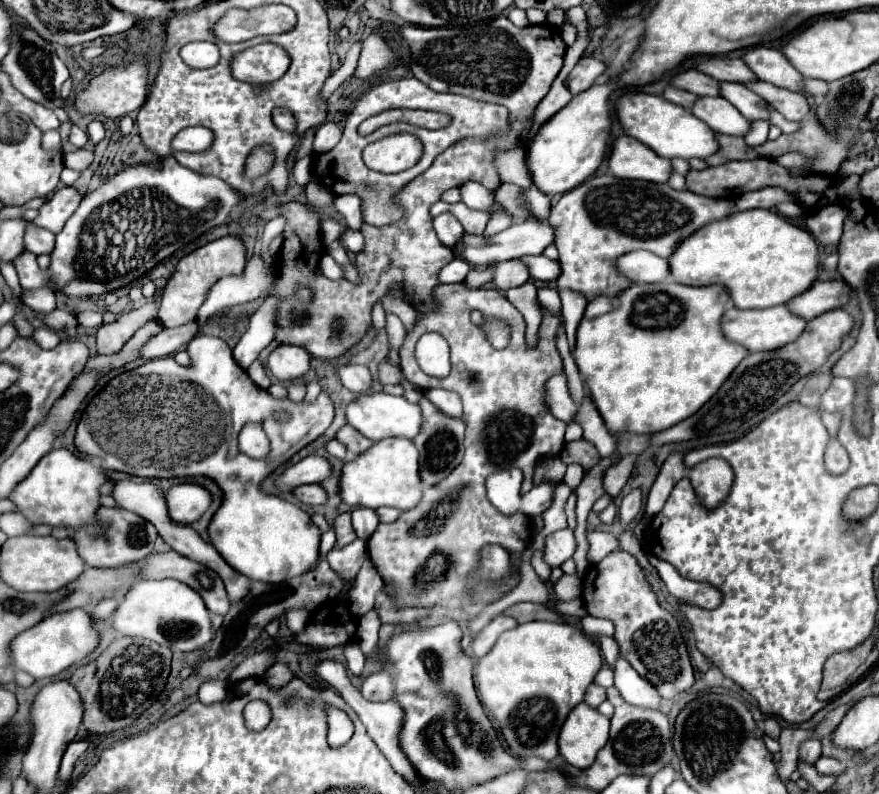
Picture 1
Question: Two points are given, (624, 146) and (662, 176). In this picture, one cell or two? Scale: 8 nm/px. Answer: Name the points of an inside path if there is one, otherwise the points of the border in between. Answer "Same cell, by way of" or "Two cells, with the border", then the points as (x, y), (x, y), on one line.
Same cell, by way of (654, 172)

